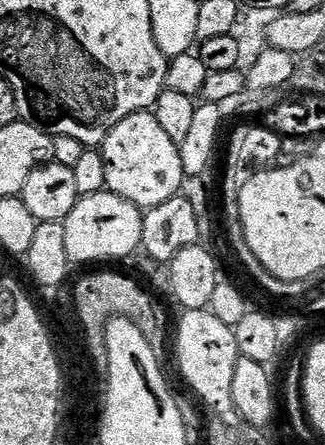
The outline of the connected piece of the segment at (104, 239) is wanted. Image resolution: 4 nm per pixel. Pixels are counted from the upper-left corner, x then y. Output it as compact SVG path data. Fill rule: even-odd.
M104 192L102 194L85 194L80 197L79 202L73 208L73 212L69 212L67 221L63 223L65 228L65 248L69 248L69 256L71 257L72 263L79 264L79 262L103 262L99 264L107 264L110 258L127 258L134 250L140 249L143 240L143 216L144 211L140 207L134 206L129 200L125 200L121 196L110 192Z

